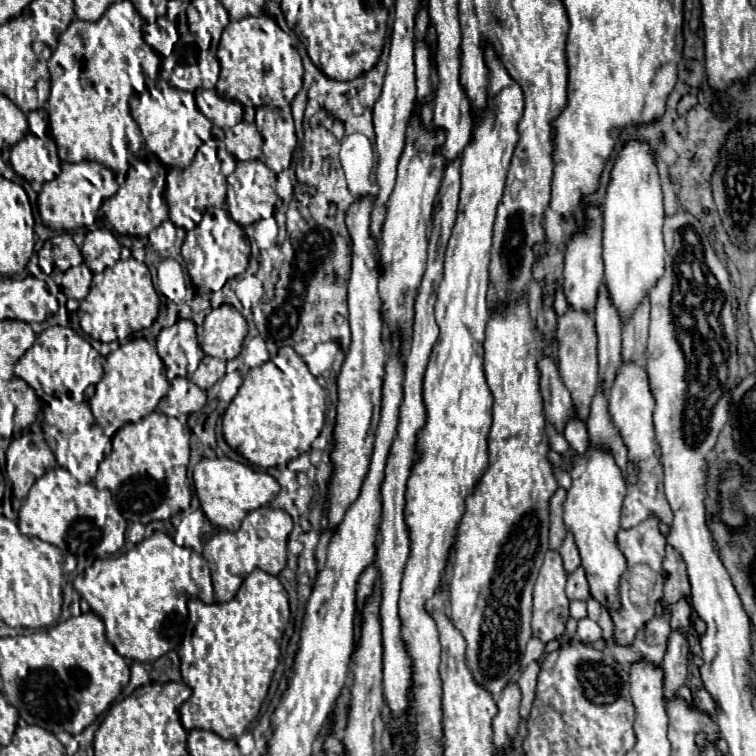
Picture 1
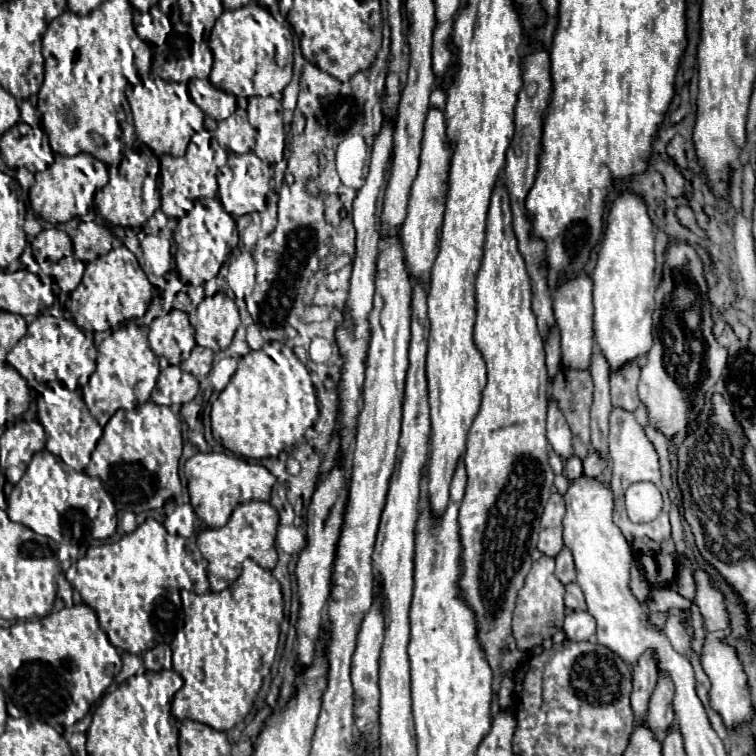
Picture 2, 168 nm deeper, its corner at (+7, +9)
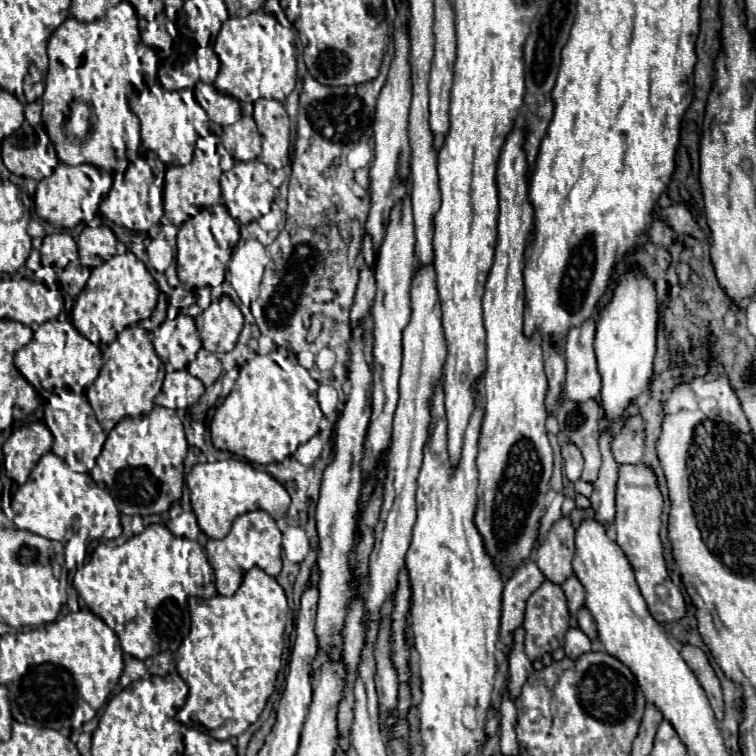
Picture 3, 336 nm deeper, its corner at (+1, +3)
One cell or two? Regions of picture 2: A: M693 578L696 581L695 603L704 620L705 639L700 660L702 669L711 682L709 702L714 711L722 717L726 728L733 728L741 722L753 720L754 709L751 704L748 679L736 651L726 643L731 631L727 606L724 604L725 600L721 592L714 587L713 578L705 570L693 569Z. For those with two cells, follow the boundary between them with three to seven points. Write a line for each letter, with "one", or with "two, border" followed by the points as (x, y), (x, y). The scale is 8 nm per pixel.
A: one

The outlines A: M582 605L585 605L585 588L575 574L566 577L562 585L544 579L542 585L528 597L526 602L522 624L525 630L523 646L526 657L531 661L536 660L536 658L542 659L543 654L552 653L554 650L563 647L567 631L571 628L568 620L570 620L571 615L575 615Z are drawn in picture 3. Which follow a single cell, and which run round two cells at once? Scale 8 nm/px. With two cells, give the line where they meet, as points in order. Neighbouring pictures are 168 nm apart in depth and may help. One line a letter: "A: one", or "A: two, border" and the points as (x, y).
A: two, border (561, 585), (567, 601), (568, 611), (571, 614)

